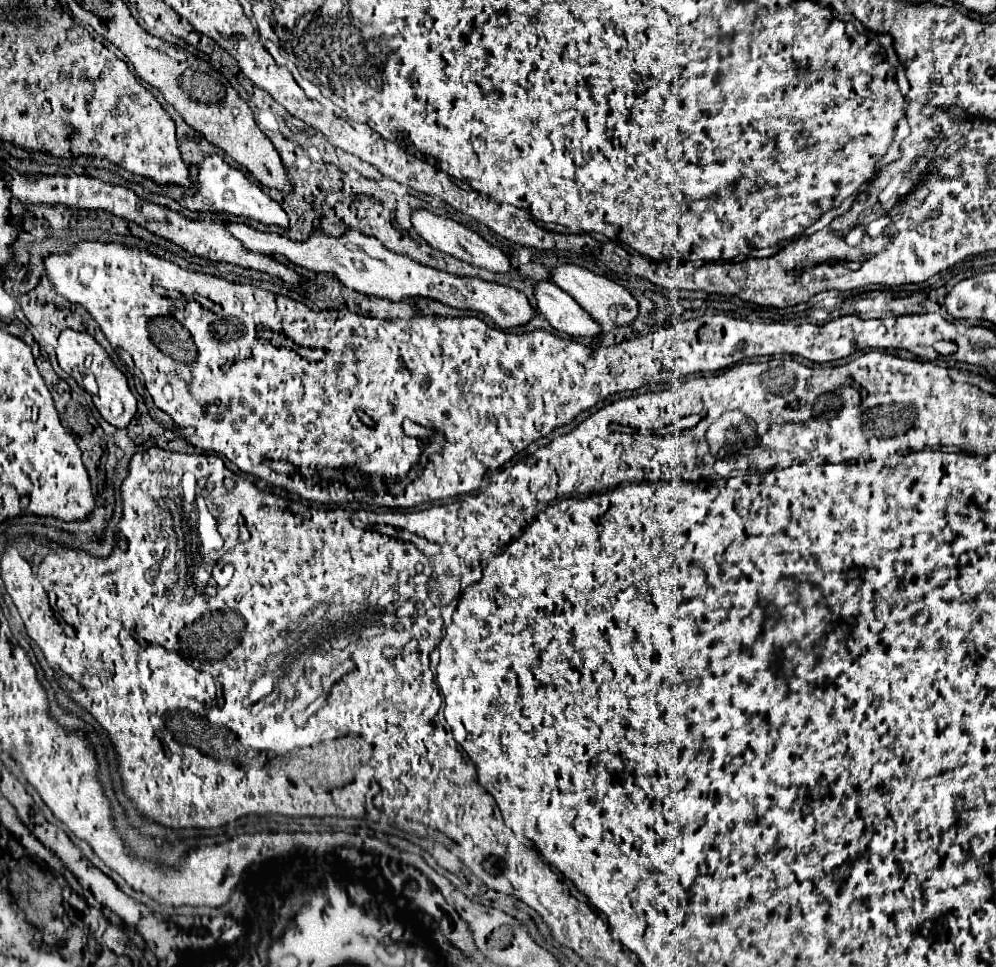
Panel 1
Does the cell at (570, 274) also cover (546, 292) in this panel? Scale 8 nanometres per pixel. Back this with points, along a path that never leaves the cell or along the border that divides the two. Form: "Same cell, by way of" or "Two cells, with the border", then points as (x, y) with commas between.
Two cells, with the border (549, 281), (551, 281), (553, 284), (556, 284), (561, 290), (564, 290), (564, 293), (570, 294), (571, 298), (574, 298), (575, 302), (579, 303)

